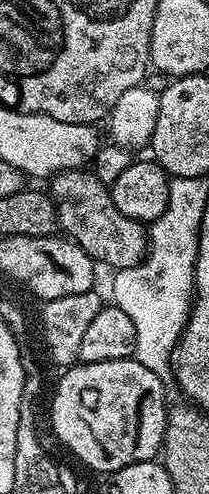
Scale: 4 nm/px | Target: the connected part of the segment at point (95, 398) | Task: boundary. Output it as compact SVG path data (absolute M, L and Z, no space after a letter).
M135 358L120 359L119 361L103 361L102 363L82 363L68 368L65 375L57 383L57 392L53 395L53 431L59 438L65 442L65 447L81 463L86 463L93 471L106 471L112 473L121 471L127 465L132 463L147 463L158 458L165 442L165 417L167 414L167 402L165 403L165 386L166 384L151 369L139 365Z

